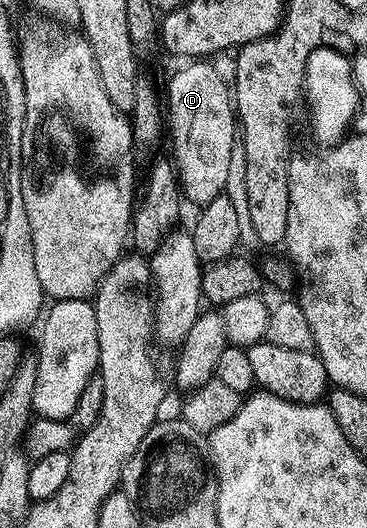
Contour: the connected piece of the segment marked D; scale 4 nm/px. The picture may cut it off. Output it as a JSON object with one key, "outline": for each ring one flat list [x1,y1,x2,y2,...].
{"outline":[[188,61,181,71,172,75,166,99,166,127,172,131,174,169,183,198,195,205,214,201,225,194,232,175,232,150,238,147,238,120,234,95,224,84,220,71,208,61]]}

